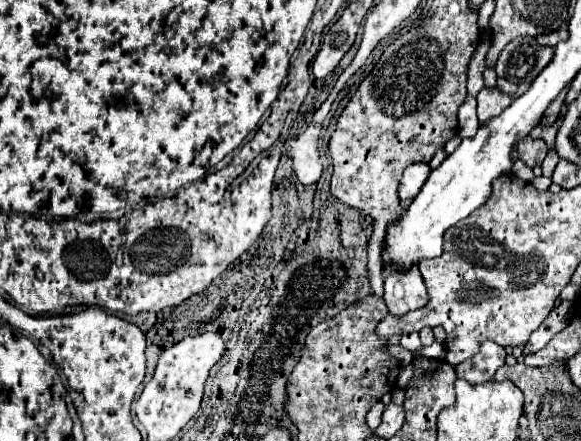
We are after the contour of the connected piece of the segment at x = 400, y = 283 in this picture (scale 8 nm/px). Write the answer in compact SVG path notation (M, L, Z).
M415 265L413 269L409 269L409 273L393 273L393 269L389 269L389 275L385 277L383 299L387 303L387 309L395 315L403 315L407 311L425 307L429 295L419 267Z

